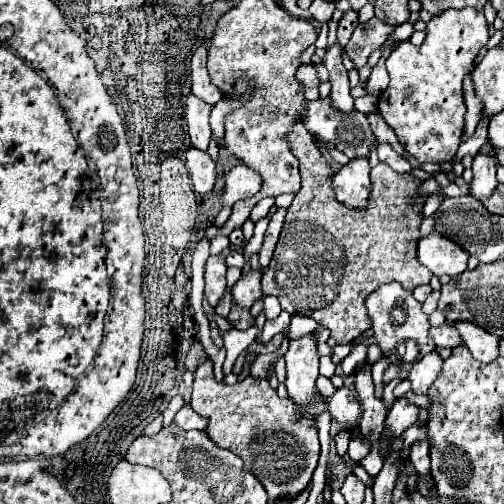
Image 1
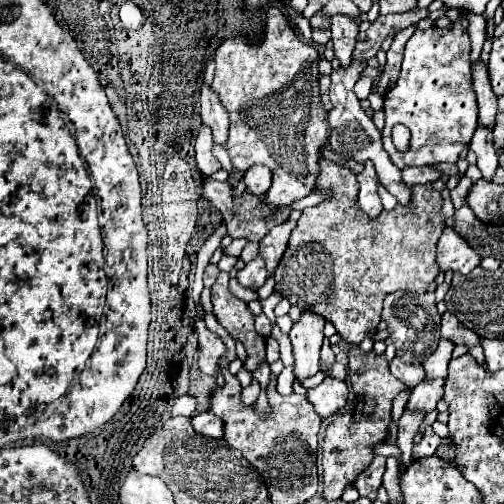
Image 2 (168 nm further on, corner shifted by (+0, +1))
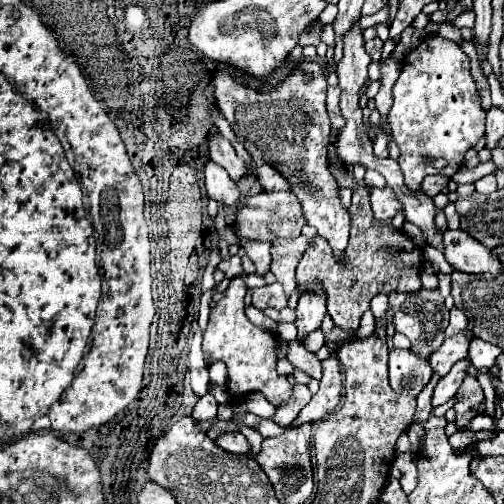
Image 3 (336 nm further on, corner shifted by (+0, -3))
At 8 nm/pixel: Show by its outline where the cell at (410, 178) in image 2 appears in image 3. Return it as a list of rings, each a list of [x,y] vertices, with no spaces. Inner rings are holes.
[[[433,175],[433,177],[427,177],[425,181],[423,181],[423,185],[421,185],[421,191],[427,195],[427,197],[435,197],[435,195],[439,195],[441,193],[441,189],[443,187],[447,187],[447,183],[449,183],[449,179],[447,177],[443,177],[443,175]]]

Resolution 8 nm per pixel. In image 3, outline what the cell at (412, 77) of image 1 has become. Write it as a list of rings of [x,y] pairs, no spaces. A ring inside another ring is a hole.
[[[439,35],[425,37],[421,45],[405,57],[401,75],[393,87],[393,105],[387,113],[387,123],[401,149],[399,167],[405,185],[413,193],[421,189],[427,175],[451,177],[461,169],[463,155],[475,147],[485,133],[485,111],[481,109],[481,97],[469,73],[469,57],[457,43]],[[439,157],[449,163],[443,171],[427,163],[427,159]]]

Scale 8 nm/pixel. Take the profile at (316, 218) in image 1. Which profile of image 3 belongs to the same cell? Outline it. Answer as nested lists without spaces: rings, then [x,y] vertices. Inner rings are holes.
[[[361,185],[353,193],[351,201],[351,237],[345,251],[345,265],[333,261],[329,243],[315,237],[305,251],[297,267],[297,283],[301,289],[321,287],[327,293],[327,313],[341,329],[355,333],[359,329],[361,315],[369,309],[369,301],[379,293],[391,291],[419,291],[421,289],[421,249],[413,245],[411,237],[401,229],[395,229],[391,220],[373,221],[367,187]]]

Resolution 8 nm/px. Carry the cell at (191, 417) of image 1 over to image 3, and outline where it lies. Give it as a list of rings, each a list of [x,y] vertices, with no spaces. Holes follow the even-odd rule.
[[[225,433],[217,439],[217,445],[229,453],[237,453],[237,455],[247,455],[251,451],[249,441],[241,435],[241,433]]]

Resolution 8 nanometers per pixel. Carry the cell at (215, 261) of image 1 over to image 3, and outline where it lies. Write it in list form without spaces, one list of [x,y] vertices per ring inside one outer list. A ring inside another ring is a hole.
[[[231,279],[225,297],[211,311],[207,329],[203,333],[205,363],[213,365],[215,361],[223,361],[227,365],[227,393],[231,397],[231,403],[243,401],[243,397],[249,393],[263,393],[265,399],[277,407],[291,397],[293,385],[287,381],[287,377],[279,375],[275,369],[277,345],[279,345],[277,335],[253,325],[245,317],[245,305],[243,305],[245,293],[247,293],[245,281]]]

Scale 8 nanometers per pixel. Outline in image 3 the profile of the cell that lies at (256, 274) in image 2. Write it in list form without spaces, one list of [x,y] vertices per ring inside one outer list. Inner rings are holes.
[[[241,241],[239,243],[245,251],[245,255],[255,263],[257,267],[257,275],[265,275],[269,271],[271,265],[271,241]]]

